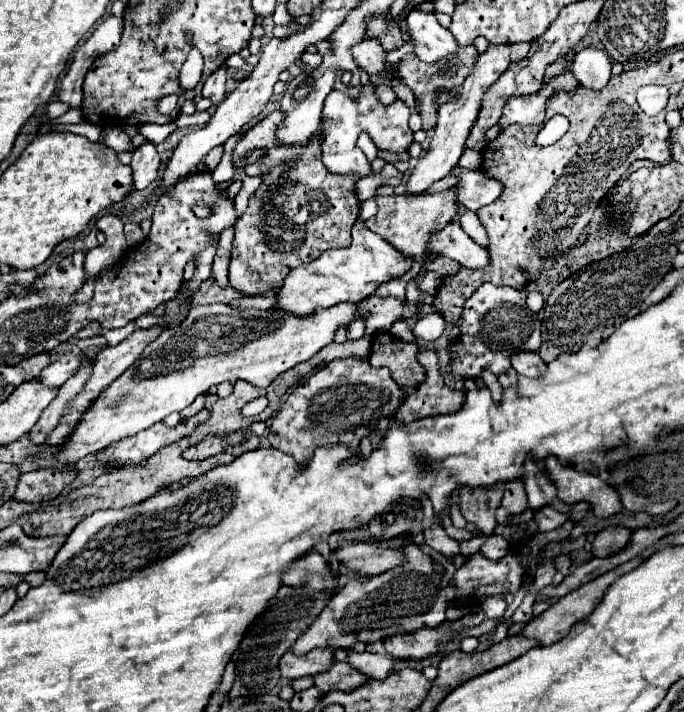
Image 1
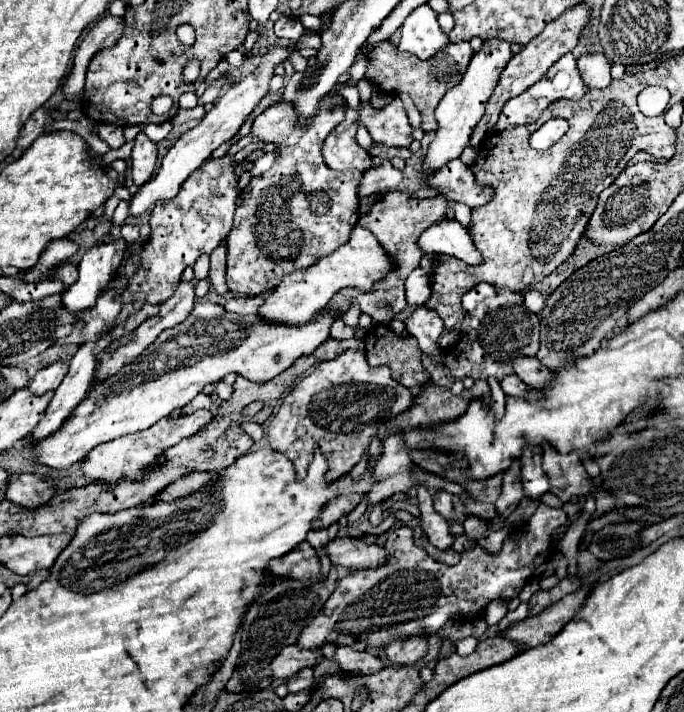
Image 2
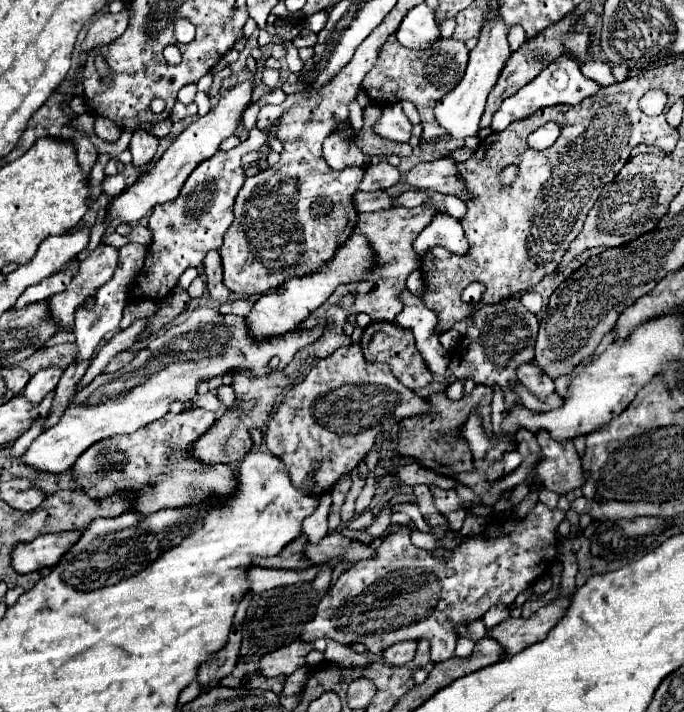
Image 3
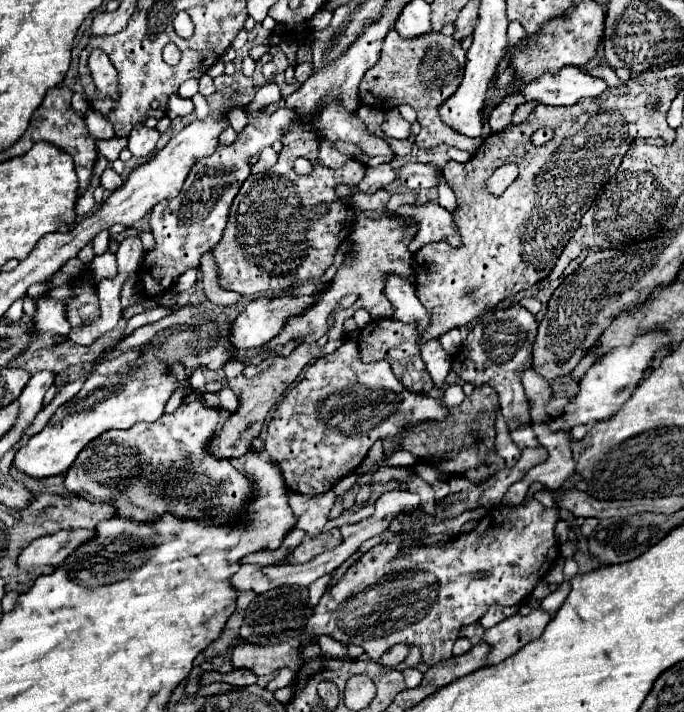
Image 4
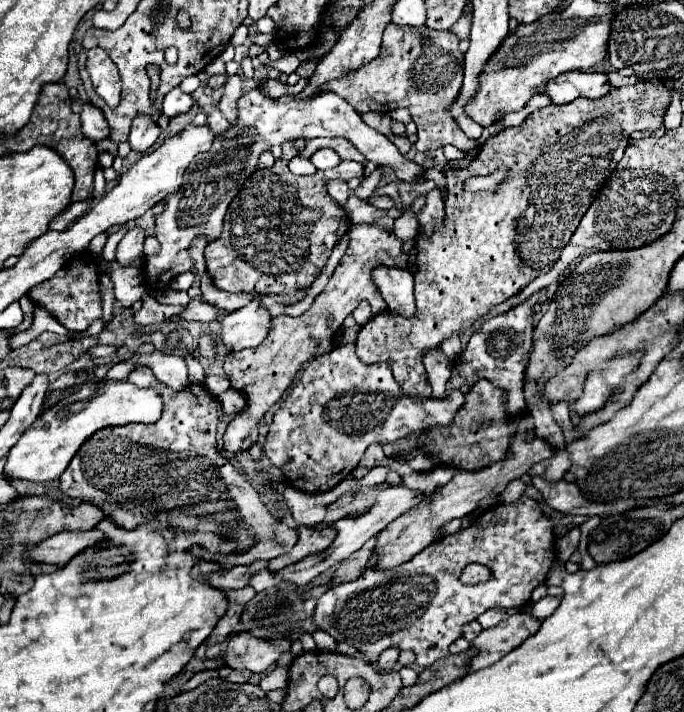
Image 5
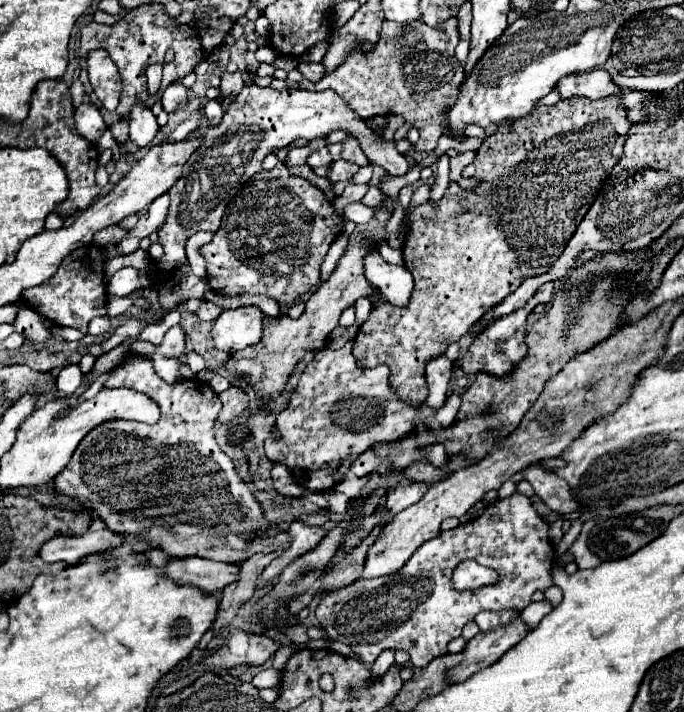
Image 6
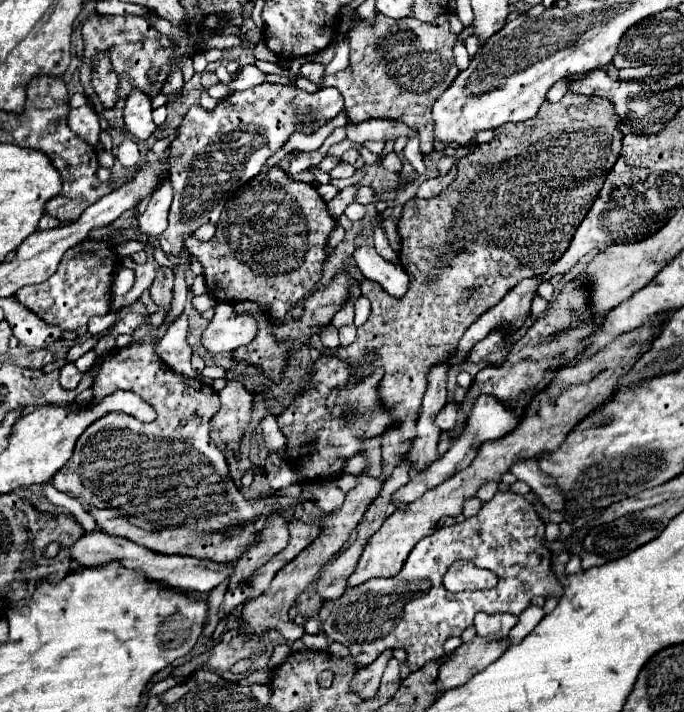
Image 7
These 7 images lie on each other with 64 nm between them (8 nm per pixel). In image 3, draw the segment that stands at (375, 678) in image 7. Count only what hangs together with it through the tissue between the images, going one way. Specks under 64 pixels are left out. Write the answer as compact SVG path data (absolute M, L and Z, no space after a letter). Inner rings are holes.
M400 642L400 644L392 644L384 654L384 662L392 664L392 666L404 666L406 662L410 662L414 658L416 652L416 642Z

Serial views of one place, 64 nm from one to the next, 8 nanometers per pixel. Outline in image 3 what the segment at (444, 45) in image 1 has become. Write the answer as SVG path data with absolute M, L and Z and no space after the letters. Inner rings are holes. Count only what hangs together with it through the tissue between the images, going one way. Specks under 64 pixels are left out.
M418 4L408 10L400 28L396 30L400 44L416 50L428 48L434 40L440 38L440 30L434 22L434 10L428 4Z

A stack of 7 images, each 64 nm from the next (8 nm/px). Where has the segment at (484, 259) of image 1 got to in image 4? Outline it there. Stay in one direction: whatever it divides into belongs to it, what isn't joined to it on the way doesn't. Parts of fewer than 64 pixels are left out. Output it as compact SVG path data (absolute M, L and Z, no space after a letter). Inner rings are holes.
M430 200L422 206L400 206L396 212L386 212L386 214L404 214L416 220L418 227L417 235L408 245L410 252L420 250L428 242L436 242L446 238L452 244L460 244L460 236L456 236L456 228L452 224L452 216L446 208L442 208L438 202Z

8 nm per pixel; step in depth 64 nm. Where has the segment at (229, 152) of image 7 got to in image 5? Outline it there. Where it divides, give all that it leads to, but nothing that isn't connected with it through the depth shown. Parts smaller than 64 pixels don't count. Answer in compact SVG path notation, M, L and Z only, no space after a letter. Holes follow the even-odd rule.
M260 88L248 90L238 100L236 122L230 124L230 128L224 134L214 136L212 148L204 152L204 156L196 156L196 160L192 160L188 172L184 174L184 184L178 192L168 196L164 214L156 218L156 238L162 244L162 250L146 258L146 282L168 284L178 274L192 270L192 260L188 256L188 246L192 238L204 234L208 240L216 240L220 236L228 204L234 200L236 192L240 192L246 178L256 170L262 152L272 150L272 146L282 146L296 138L310 140L316 136L348 138L354 146L358 146L366 160L374 162L376 166L392 168L402 182L424 180L420 166L404 158L384 134L380 134L374 128L368 128L362 122L360 114L338 94L320 92L308 98L292 98L288 102L282 102L278 98L270 98Z

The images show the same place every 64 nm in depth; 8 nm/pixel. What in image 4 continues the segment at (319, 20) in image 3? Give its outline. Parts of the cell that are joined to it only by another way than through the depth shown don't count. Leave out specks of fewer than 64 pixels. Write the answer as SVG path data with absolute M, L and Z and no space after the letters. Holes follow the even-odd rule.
M324 8L318 11L312 17L312 19L309 21L309 27L313 31L320 31L326 28L327 26L329 26L332 16L333 16L333 12Z

